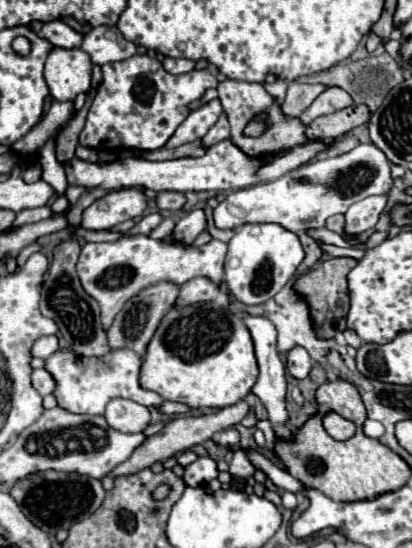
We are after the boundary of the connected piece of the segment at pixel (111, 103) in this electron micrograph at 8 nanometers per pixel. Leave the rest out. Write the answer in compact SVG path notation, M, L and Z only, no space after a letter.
M135 54L133 58L121 62L109 62L103 66L103 80L89 110L85 128L79 136L79 144L95 150L159 150L175 132L175 128L187 118L189 102L203 98L207 88L217 88L217 78L209 70L193 70L175 76L169 74L157 58L147 54Z

